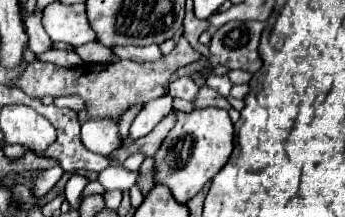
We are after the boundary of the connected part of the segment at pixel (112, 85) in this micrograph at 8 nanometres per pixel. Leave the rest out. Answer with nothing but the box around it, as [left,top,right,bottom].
[17,39,201,123]

